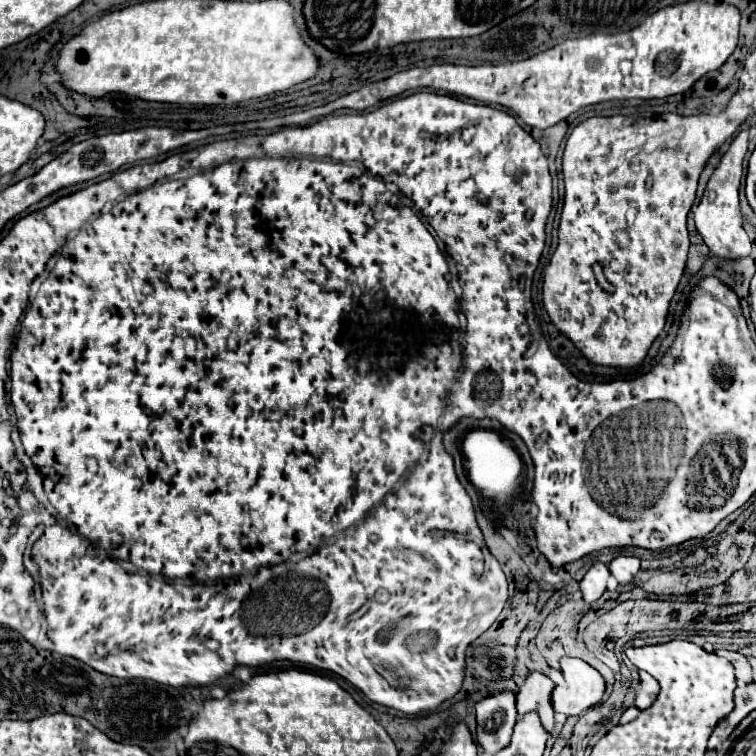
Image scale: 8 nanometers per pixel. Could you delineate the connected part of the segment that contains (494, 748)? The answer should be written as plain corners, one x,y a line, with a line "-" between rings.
507,689
477,703
477,743
487,753
497,753
507,747
515,723
515,691

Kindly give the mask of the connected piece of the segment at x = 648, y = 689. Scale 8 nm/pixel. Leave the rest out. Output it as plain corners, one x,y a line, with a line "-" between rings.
639,671
641,675
641,689
637,693
637,699
635,699
635,707
637,709
647,709
653,705
653,701
657,699
657,693
659,693
659,683
645,671

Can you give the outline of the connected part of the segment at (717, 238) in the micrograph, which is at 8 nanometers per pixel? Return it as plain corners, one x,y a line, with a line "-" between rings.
741,129
737,137
731,141
729,149
723,153
721,163
715,167
705,193
695,209
697,231
703,235
707,247
723,259
741,259
751,253
751,241
747,231
743,229
743,215
739,209
739,183
743,171
743,157
747,153
747,129

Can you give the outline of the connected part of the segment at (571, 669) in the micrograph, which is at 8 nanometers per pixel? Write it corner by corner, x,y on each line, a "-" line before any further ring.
577,657
561,659
563,683
551,693
551,705
557,713
567,717
579,715
597,705
605,691
605,681
597,669

